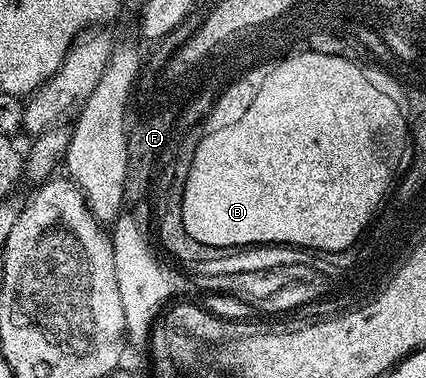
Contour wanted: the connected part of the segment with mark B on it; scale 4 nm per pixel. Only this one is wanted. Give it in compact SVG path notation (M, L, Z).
M297 57L290 59L288 65L274 67L268 71L268 76L260 82L258 95L243 106L244 114L237 121L216 129L213 133L203 134L196 145L196 153L190 167L188 177L185 179L185 191L181 203L182 223L198 243L215 246L273 246L296 245L305 250L320 250L334 252L346 249L357 244L360 232L372 221L376 208L384 201L388 193L388 186L393 186L397 180L396 168L400 160L405 160L406 144L410 139L410 121L396 110L396 105L391 104L380 95L380 89L372 89L372 81L362 79L354 66L347 65L341 60L330 60L329 57Z

